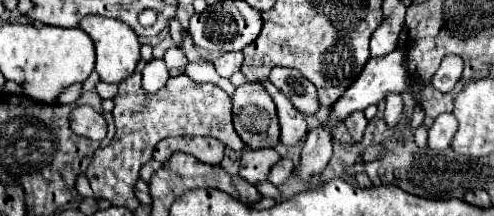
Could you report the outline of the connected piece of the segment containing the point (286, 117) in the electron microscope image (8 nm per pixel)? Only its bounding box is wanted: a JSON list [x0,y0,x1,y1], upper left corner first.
[263,78,307,146]

